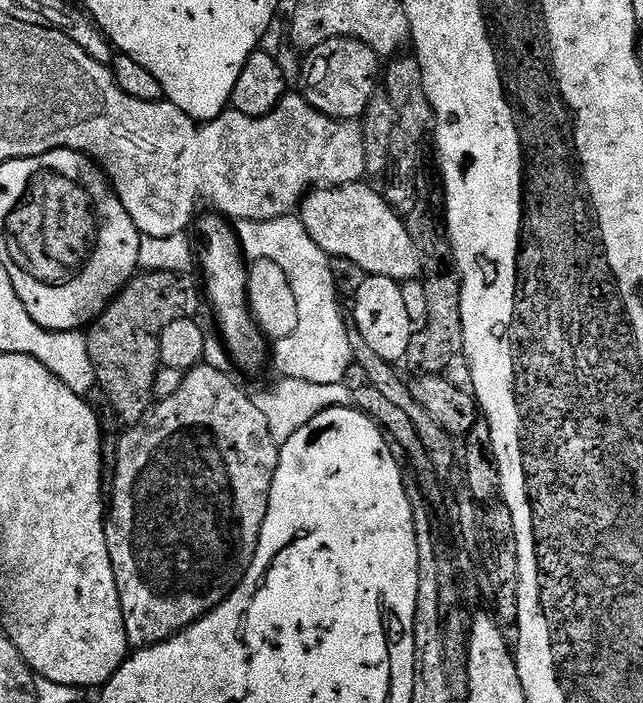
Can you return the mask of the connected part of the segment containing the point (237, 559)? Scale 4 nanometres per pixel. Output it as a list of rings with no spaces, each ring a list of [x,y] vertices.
[[[206,363],[197,364],[190,371],[183,373],[178,390],[174,390],[170,398],[153,403],[143,420],[125,431],[128,433],[121,438],[120,445],[116,448],[116,477],[112,480],[112,492],[110,488],[110,507],[106,512],[104,529],[106,546],[110,550],[110,562],[120,595],[126,638],[133,649],[149,648],[166,642],[170,637],[178,635],[182,629],[189,628],[194,622],[201,620],[239,586],[254,558],[254,550],[262,534],[262,522],[266,518],[270,486],[278,466],[280,449],[270,434],[266,414],[258,410],[255,399],[251,395],[247,396],[230,377],[228,372],[216,370]]]

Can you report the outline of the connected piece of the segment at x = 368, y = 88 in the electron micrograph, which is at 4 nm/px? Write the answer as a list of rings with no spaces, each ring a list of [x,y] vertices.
[[[336,36],[322,42],[305,56],[308,57],[300,68],[299,88],[304,100],[310,102],[314,110],[335,120],[359,121],[370,98],[378,91],[378,77],[382,72],[381,57],[361,40],[352,40],[348,36]]]

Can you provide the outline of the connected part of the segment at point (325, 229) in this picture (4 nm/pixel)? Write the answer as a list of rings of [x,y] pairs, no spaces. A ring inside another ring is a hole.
[[[367,183],[320,186],[309,191],[298,205],[298,215],[306,226],[310,238],[322,246],[329,257],[345,256],[352,264],[361,268],[361,273],[370,276],[390,278],[397,282],[411,280],[420,272],[420,260],[416,257],[416,247],[408,233],[408,225],[397,209],[391,208],[379,191],[367,188]]]

